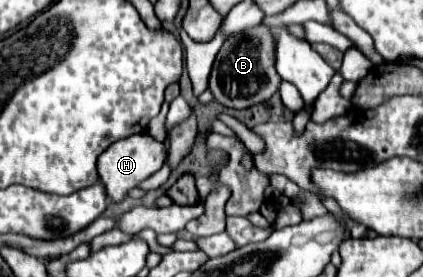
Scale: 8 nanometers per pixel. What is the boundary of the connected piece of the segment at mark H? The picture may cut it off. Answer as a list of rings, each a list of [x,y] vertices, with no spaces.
[[[135,134],[123,140],[117,140],[115,144],[111,144],[97,162],[97,172],[99,172],[99,180],[105,186],[107,198],[113,204],[119,204],[127,198],[127,194],[137,188],[143,180],[147,180],[151,174],[155,174],[165,160],[165,148],[163,144],[155,142],[149,134]]]

